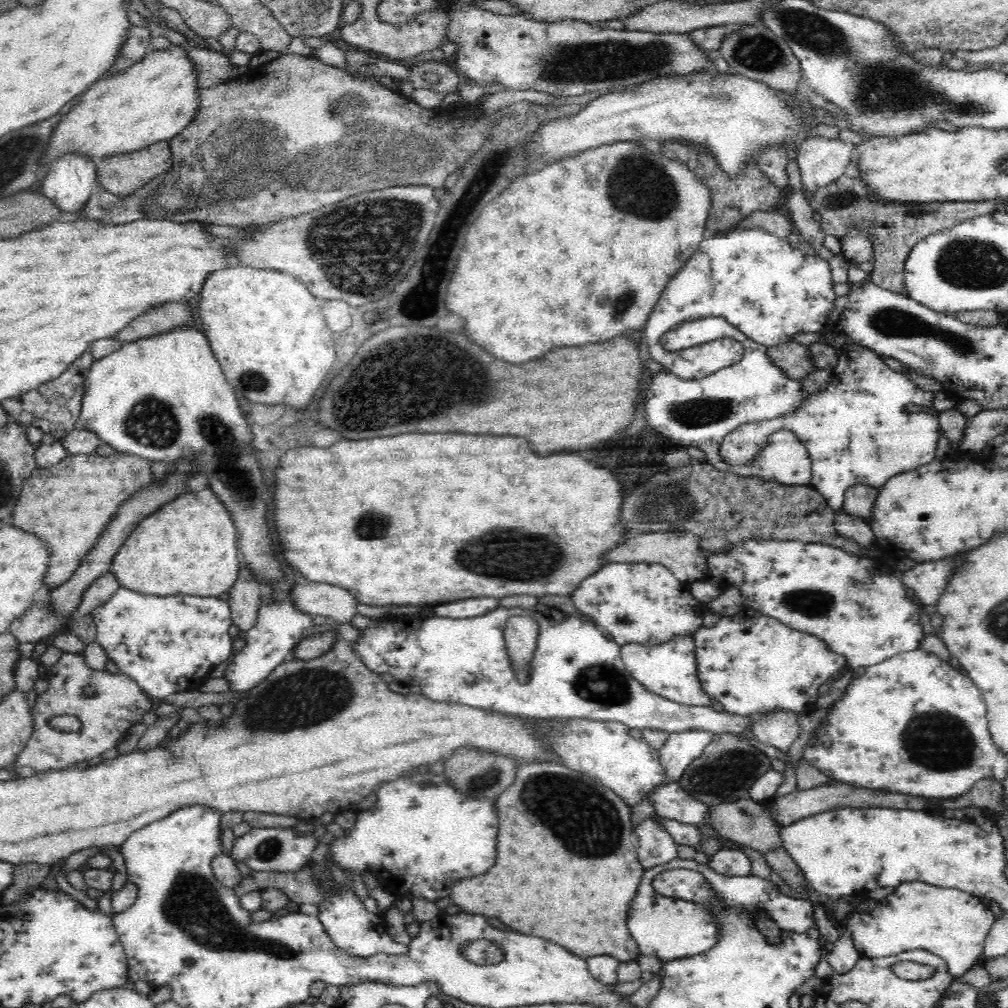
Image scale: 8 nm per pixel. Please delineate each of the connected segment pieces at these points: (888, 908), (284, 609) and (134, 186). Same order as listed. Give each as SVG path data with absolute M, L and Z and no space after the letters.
M914 881L896 886L891 894L877 901L876 907L868 912L851 912L844 923L861 957L882 958L910 950L927 950L946 961L948 972L952 976L960 977L974 964L980 963L977 958L983 953L987 934L995 920L991 909L986 908L981 898L976 895Z
M292 599L276 601L272 604L261 603L256 624L246 631L246 645L233 655L231 665L225 670L225 678L231 683L230 690L237 696L237 692L246 692L264 680L272 671L286 660L294 644L304 638L303 633L313 626L314 616L294 607Z
M168 141L156 142L142 150L114 154L114 156L106 156L106 158L98 160L97 182L100 188L103 187L116 196L128 196L128 194L134 194L136 190L140 190L159 174L170 170L172 163L172 151Z

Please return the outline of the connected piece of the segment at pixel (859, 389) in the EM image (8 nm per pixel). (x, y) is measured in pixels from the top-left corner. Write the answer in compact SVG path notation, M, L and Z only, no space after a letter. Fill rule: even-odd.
M858 344L840 348L838 364L832 369L828 384L821 388L818 394L809 394L807 400L798 410L762 422L742 424L740 428L724 437L720 454L728 464L750 464L758 454L766 448L768 438L778 430L788 430L796 433L798 440L808 449L811 458L813 475L811 486L826 500L828 506L835 511L841 510L844 492L854 484L866 484L880 490L888 478L916 470L934 460L936 446L940 435L938 431L938 416L940 412L934 409L934 394L924 392L918 385L910 381L902 373L890 368L880 355ZM915 406L927 406L929 411L914 412Z

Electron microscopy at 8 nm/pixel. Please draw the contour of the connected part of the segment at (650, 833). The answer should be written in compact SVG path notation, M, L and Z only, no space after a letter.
M656 815L642 820L638 826L633 827L633 831L639 840L638 862L642 863L645 870L670 862L677 857L678 845L676 841L672 840L672 835L666 831L666 827L662 823L658 823Z

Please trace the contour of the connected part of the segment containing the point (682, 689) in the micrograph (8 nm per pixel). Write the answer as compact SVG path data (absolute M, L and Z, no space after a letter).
M678 636L664 644L624 644L621 647L621 659L628 672L646 689L668 700L688 706L708 706L712 702L704 692L697 677L697 662L694 637Z

